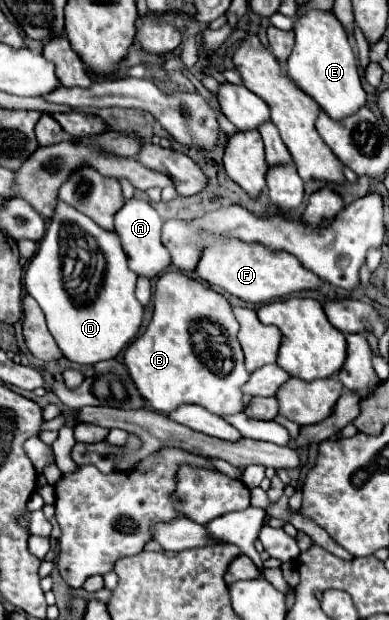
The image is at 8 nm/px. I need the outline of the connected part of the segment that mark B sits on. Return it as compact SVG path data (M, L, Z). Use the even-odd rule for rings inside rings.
M163 273L157 279L155 311L147 331L125 351L125 365L141 397L161 415L179 405L201 405L215 415L235 415L245 409L241 387L249 381L243 351L237 341L239 323L227 299L183 273ZM201 321L217 323L217 331L193 327Z

